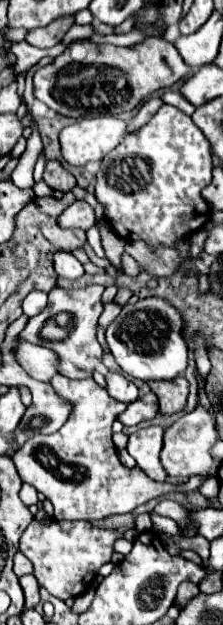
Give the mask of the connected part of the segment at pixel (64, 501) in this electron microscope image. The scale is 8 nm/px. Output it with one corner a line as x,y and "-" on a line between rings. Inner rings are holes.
54,375
50,385
72,405
70,417
58,433
48,437
38,435
34,443
30,441
26,445
26,469
18,469
18,475
52,501
56,521
96,521
108,515
128,513
158,495
170,491
195,491
204,482
204,478
192,476
187,485
179,487
172,483
156,483
138,467
124,467
112,443
112,423
126,409
126,403
112,399
92,377
68,379
64,375

